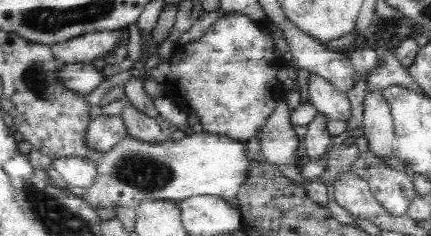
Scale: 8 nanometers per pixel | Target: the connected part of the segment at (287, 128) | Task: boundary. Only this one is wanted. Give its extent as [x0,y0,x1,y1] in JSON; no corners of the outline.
[258,96,298,165]

